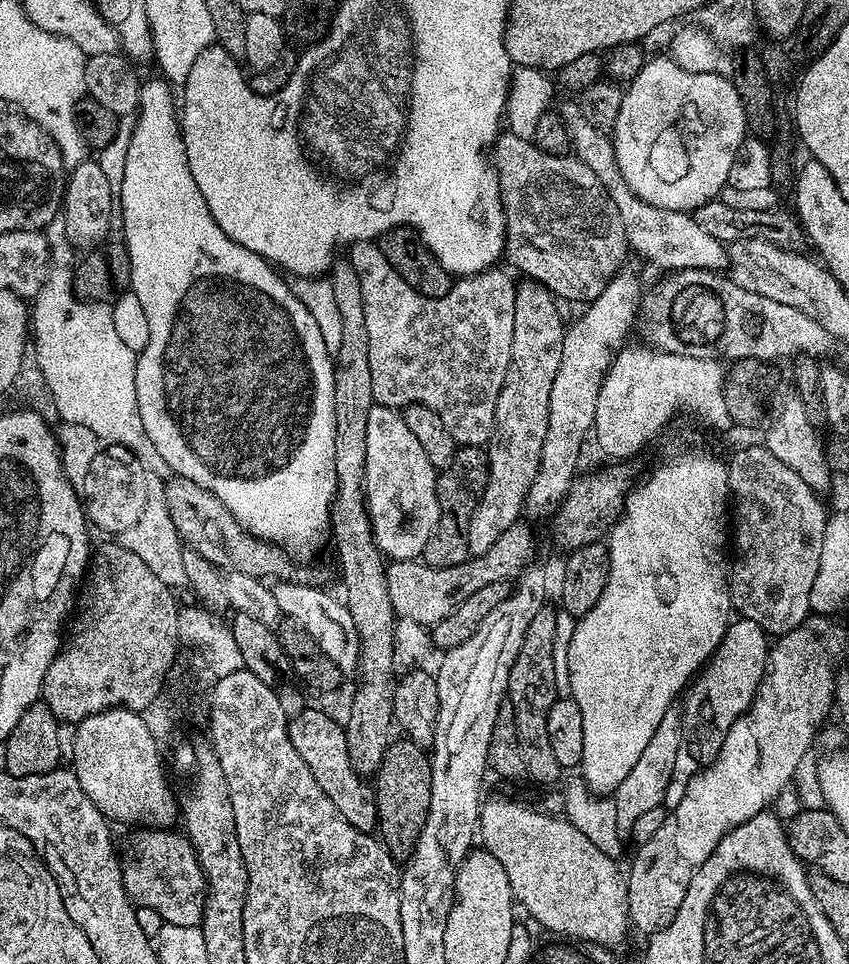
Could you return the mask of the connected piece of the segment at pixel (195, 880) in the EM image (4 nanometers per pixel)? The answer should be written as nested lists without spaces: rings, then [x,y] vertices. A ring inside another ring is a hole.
[[[156,826],[153,832],[140,832],[132,840],[132,856],[123,865],[124,889],[133,905],[153,908],[165,924],[199,928],[208,897],[208,883],[196,850],[187,835]]]

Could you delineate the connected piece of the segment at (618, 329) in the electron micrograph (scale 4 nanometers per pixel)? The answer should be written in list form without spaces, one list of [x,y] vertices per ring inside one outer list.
[[[621,270],[616,277],[587,305],[588,308],[573,324],[567,325],[562,342],[562,362],[558,362],[558,374],[554,374],[554,386],[550,390],[550,418],[546,430],[546,442],[542,442],[542,458],[538,466],[538,474],[528,491],[526,505],[527,515],[551,517],[560,507],[564,496],[570,490],[572,481],[577,479],[576,463],[580,460],[580,451],[584,448],[584,439],[589,439],[590,429],[594,422],[594,410],[598,406],[598,394],[604,381],[604,375],[612,365],[612,358],[625,347],[628,330],[636,318],[636,310],[642,306],[642,288],[640,280],[629,270]]]

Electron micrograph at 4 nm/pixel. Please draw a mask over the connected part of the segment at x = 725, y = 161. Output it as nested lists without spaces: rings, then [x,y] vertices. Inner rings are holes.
[[[664,54],[664,56],[654,57],[653,60],[652,57],[645,59],[642,70],[638,70],[638,74],[624,88],[622,110],[618,110],[618,122],[613,126],[610,135],[614,154],[618,158],[618,170],[622,170],[622,178],[626,178],[626,186],[630,186],[630,190],[634,190],[634,194],[638,194],[642,202],[650,202],[650,206],[658,206],[662,210],[678,210],[692,214],[698,206],[717,199],[720,191],[728,187],[727,174],[730,173],[735,156],[744,142],[748,132],[748,123],[746,114],[742,110],[742,98],[738,98],[738,90],[727,75],[720,75],[719,71],[710,74],[694,74],[690,70],[682,70],[682,66],[672,61],[671,55]]]

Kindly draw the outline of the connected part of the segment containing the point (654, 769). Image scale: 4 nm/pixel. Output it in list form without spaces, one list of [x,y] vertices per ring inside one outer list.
[[[668,711],[662,718],[662,722],[658,722],[658,730],[654,730],[654,735],[650,737],[646,750],[642,750],[638,762],[634,762],[630,774],[626,774],[626,778],[622,778],[622,782],[616,787],[611,799],[614,802],[620,833],[631,833],[634,822],[646,810],[663,805],[664,795],[668,792],[674,774],[674,762],[678,758],[678,746],[682,745],[683,725],[684,721],[679,711]]]

